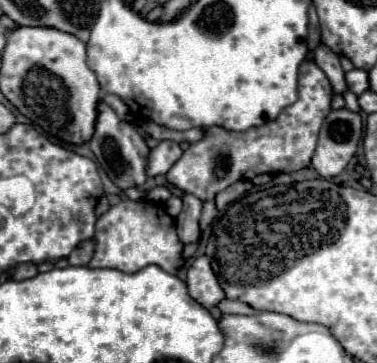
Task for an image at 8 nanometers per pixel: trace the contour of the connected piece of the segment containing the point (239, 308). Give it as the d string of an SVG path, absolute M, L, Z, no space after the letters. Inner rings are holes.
M221 300L221 304L217 304L217 308L223 312L223 314L255 314L255 310L243 302L237 302L237 300Z

